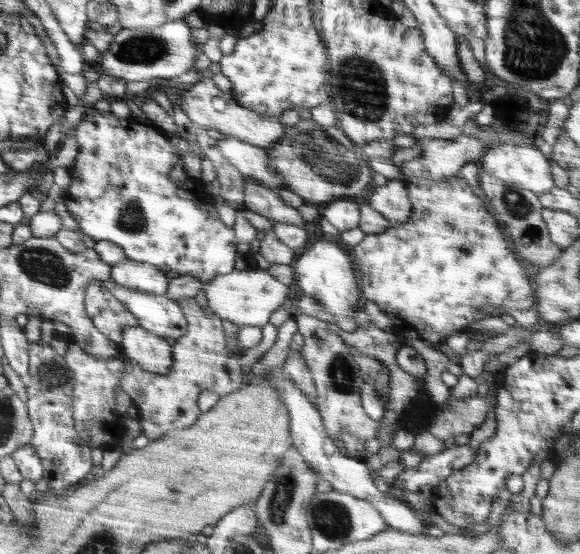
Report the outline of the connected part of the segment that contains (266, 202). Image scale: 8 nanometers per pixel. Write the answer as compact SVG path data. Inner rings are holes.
M244 176L243 206L271 221L304 226L305 220L297 209L285 205L274 190L264 187L250 176Z

